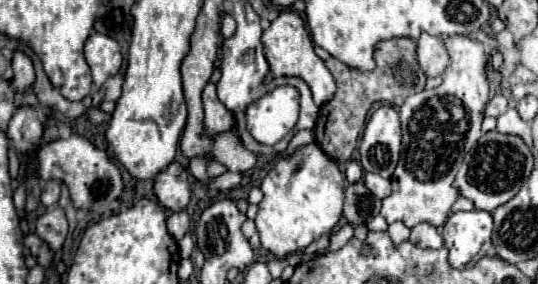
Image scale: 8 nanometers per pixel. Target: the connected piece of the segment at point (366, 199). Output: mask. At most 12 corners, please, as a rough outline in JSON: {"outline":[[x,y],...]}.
{"outline":[[363,181],[347,185],[343,215],[351,225],[379,215],[381,201]]}

